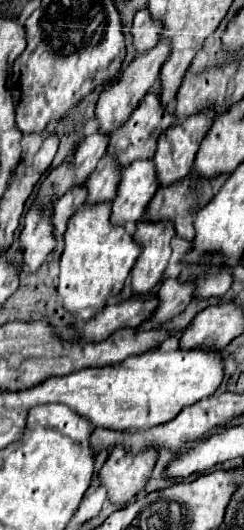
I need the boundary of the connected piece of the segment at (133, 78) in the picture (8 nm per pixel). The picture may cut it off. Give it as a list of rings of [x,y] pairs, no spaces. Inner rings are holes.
[[[160,39],[156,47],[148,49],[142,55],[136,55],[136,59],[122,71],[118,81],[112,81],[104,87],[104,91],[98,99],[98,105],[96,105],[96,117],[100,121],[100,131],[102,133],[114,133],[114,129],[118,129],[118,125],[122,125],[130,117],[130,113],[138,107],[142,97],[148,93],[148,89],[160,77],[160,69],[162,69],[168,55],[170,55],[170,41]]]

